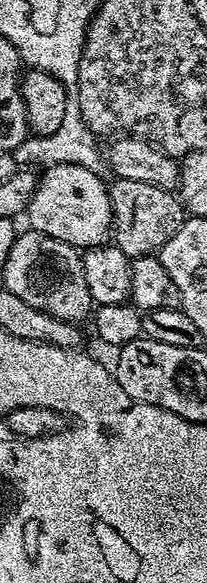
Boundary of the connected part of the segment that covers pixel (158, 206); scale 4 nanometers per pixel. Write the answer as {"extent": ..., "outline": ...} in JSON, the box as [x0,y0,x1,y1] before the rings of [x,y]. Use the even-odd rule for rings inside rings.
{"extent":[110,178,185,260],"outline":[[[116,178],[110,184],[111,193],[111,226],[113,228],[114,246],[121,249],[127,258],[132,260],[142,255],[155,255],[175,233],[185,220],[185,208],[172,192],[157,185],[145,185],[145,181],[129,181]]]}

